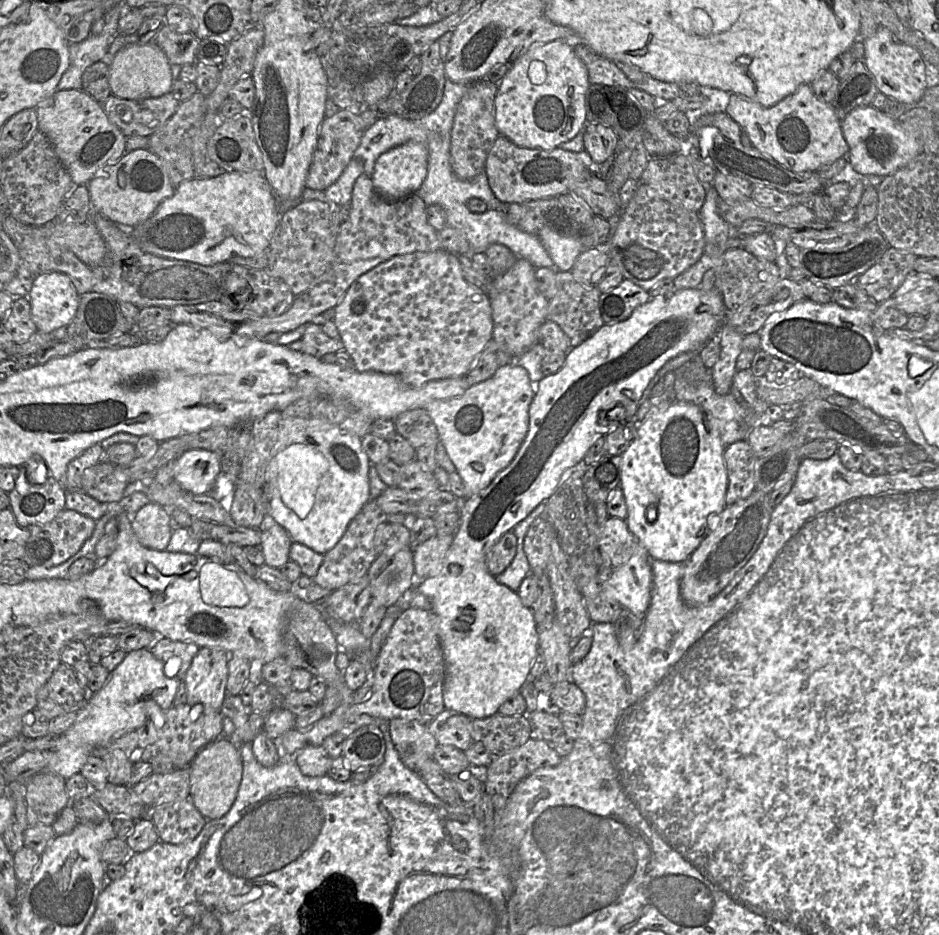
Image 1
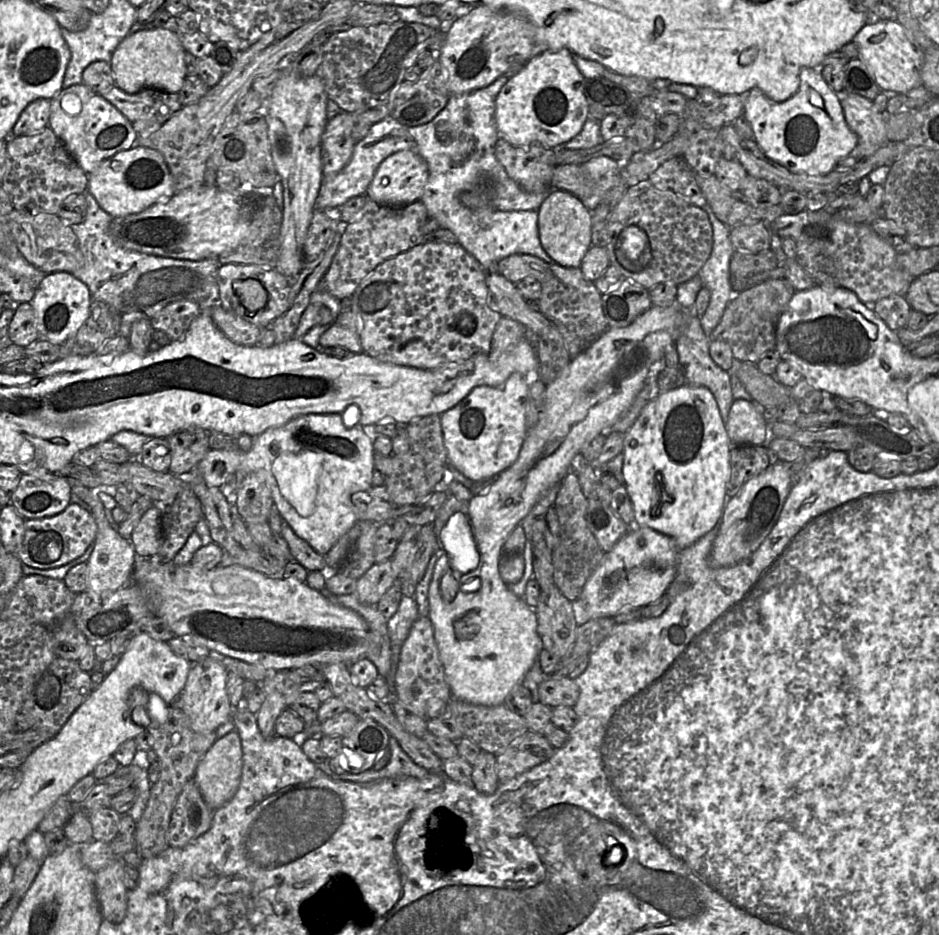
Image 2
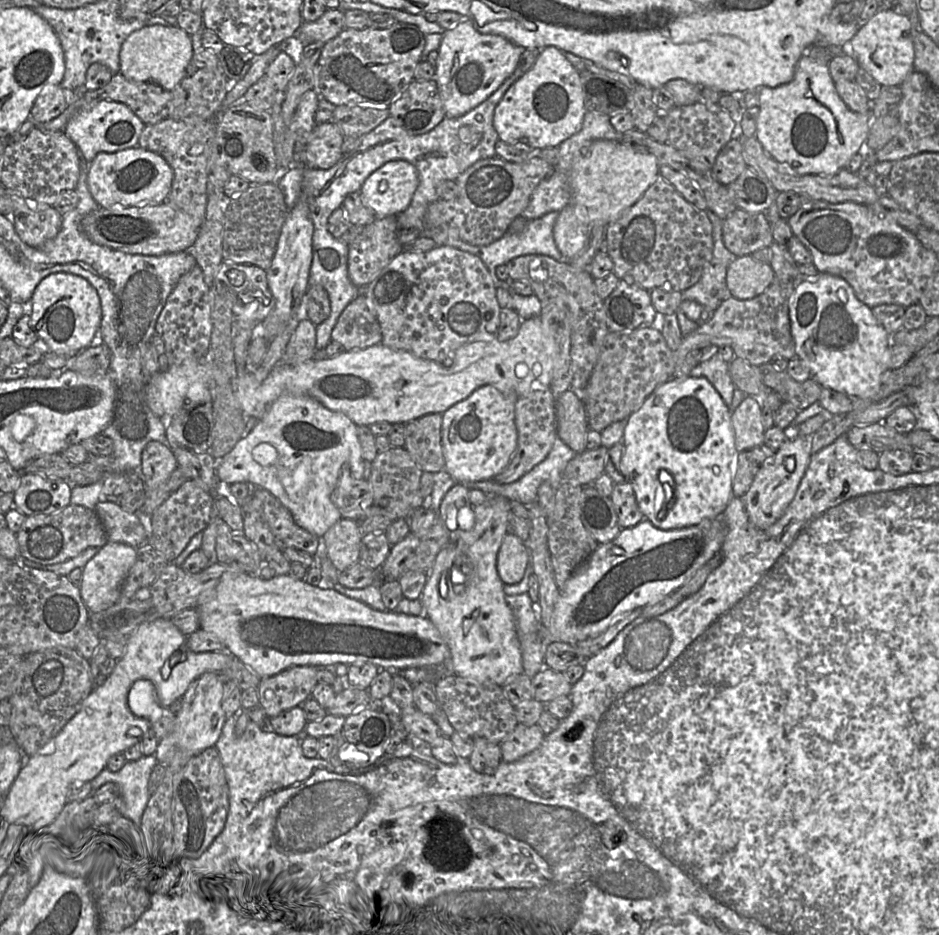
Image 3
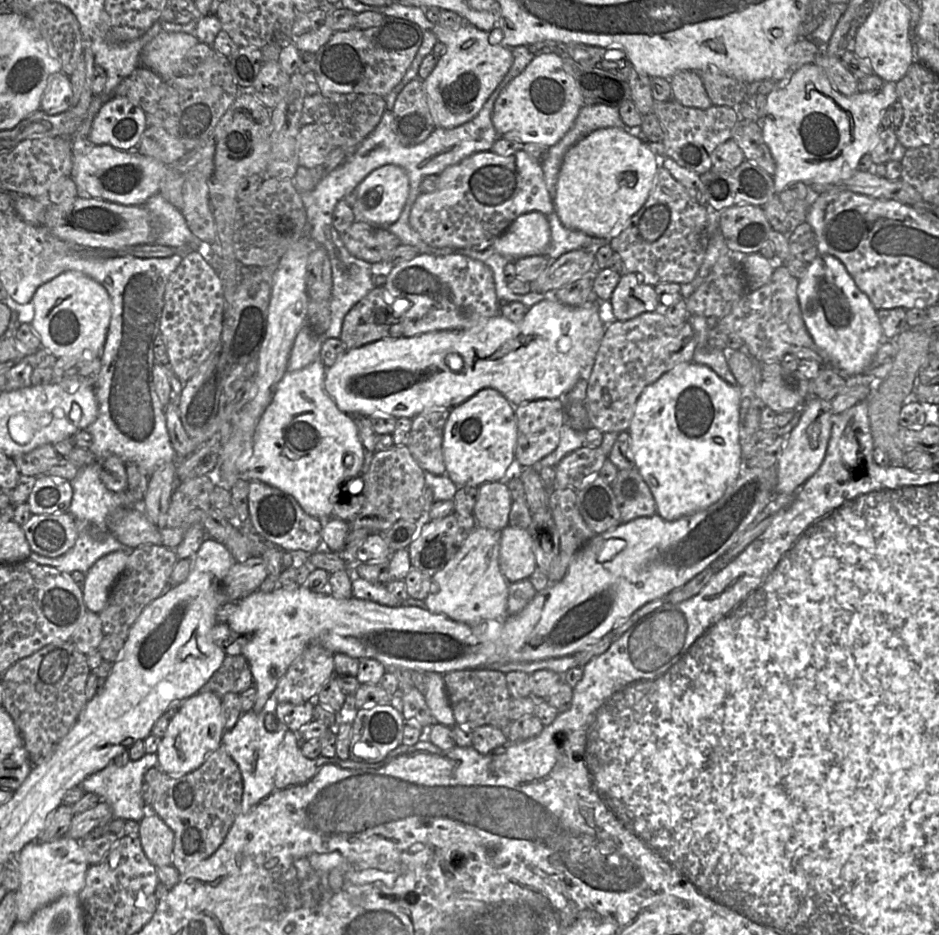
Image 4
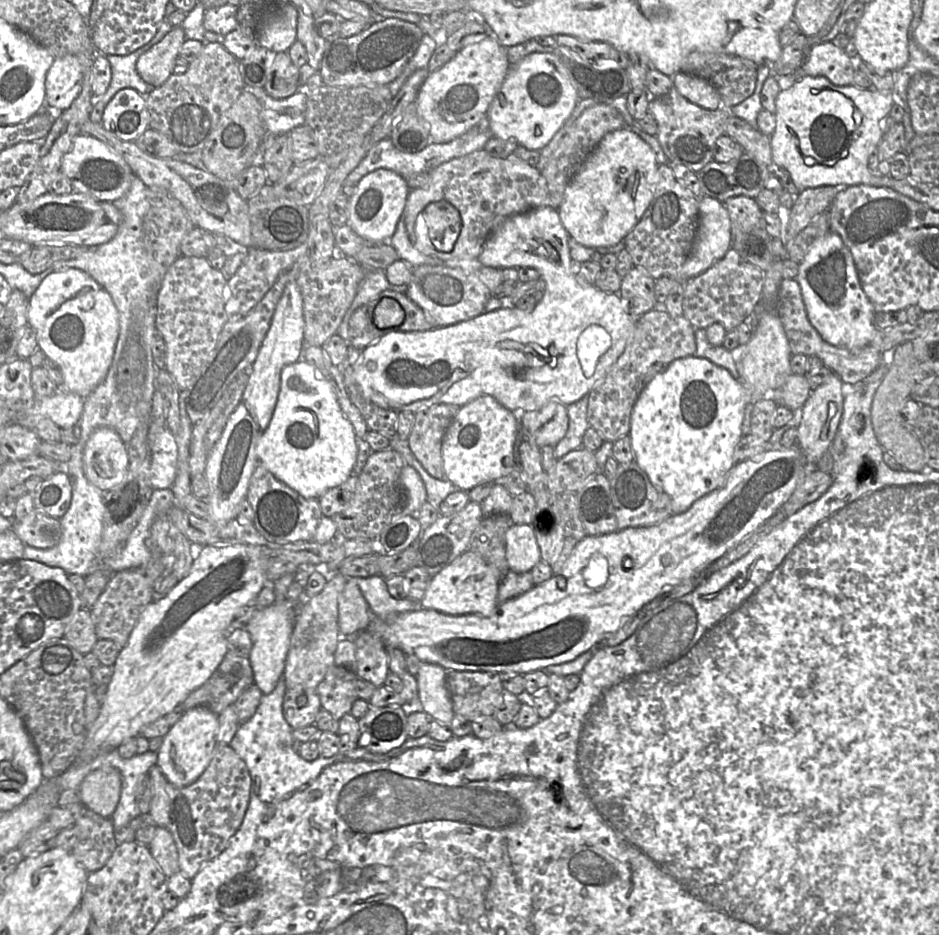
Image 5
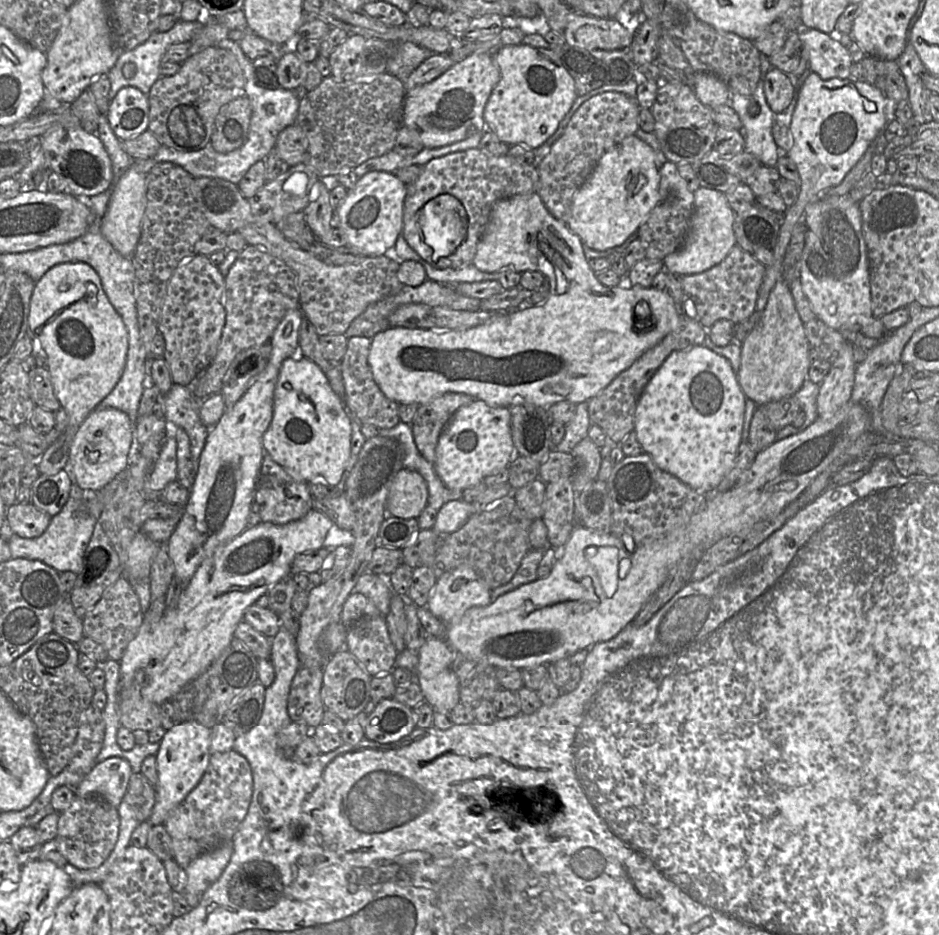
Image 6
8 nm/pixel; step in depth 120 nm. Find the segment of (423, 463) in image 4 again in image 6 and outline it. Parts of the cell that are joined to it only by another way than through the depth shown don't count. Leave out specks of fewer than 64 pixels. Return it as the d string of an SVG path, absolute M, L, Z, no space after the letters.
M448 392L419 406L411 427L415 444L428 462L435 463L439 438L454 413L475 400L465 393Z

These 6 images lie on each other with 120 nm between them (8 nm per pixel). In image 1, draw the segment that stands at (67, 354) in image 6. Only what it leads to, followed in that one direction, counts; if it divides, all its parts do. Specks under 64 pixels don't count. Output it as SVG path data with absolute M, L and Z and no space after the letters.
M62 272L36 275L27 298L32 321L37 330L45 333L66 327L74 318L80 301L71 279Z

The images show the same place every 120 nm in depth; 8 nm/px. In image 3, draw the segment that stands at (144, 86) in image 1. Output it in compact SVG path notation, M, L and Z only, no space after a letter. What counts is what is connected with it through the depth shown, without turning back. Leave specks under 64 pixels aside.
M145 26L131 33L123 42L119 73L130 81L151 82L172 91L186 77L186 68L193 53L191 35L178 26Z

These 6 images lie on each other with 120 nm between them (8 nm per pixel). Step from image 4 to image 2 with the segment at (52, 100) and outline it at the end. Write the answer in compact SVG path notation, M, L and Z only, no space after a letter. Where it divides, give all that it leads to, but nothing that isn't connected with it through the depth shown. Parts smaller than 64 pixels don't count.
M39 98L29 103L14 124L11 134L14 137L35 134L48 126L51 101Z

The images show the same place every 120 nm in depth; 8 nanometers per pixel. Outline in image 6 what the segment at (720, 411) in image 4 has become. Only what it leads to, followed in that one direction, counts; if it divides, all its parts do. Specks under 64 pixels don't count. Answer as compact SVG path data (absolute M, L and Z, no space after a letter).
M695 345L684 350L674 351L664 360L662 365L651 377L637 402L634 414L634 433L643 452L649 454L660 469L677 477L698 493L711 494L725 477L728 470L729 460L734 456L742 442L741 436L744 424L746 399L747 398L739 385L737 376L734 373L730 362L726 358L716 354L703 345Z

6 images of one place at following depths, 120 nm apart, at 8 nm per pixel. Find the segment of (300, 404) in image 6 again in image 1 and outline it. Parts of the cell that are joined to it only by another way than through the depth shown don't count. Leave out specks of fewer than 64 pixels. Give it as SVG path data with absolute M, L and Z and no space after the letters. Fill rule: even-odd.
M281 418L266 467L271 492L269 512L257 529L263 532L278 524L293 541L326 554L370 500L370 466L357 435L320 419ZM191 449L175 460L173 481L193 494L207 494L220 473L221 460L217 453Z

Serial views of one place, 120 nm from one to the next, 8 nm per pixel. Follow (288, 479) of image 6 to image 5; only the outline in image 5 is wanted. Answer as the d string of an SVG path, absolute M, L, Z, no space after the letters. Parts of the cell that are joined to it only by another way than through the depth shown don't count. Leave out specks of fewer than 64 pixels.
M258 465L252 474L247 498L253 509L252 523L264 538L278 543L314 541L323 516L318 499L303 497L278 480L263 465Z

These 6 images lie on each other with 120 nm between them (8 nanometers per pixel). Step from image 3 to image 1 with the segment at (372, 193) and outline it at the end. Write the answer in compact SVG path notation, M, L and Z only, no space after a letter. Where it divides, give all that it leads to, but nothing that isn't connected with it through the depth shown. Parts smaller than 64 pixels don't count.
M409 142L383 153L376 161L371 179L381 196L388 200L401 200L417 194L427 173L426 146Z

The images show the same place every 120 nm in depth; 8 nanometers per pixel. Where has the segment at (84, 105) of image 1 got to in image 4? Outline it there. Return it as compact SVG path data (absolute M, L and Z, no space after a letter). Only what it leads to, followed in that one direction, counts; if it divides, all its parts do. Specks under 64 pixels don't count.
M113 97L96 114L88 139L93 145L135 150L148 127L145 112L126 97Z

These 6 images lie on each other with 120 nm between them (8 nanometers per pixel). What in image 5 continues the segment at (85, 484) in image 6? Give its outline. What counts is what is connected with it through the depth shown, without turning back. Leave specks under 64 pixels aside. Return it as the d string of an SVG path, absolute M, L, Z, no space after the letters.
M109 427L94 430L83 452L87 480L107 492L125 479L128 466L128 448L119 434Z

